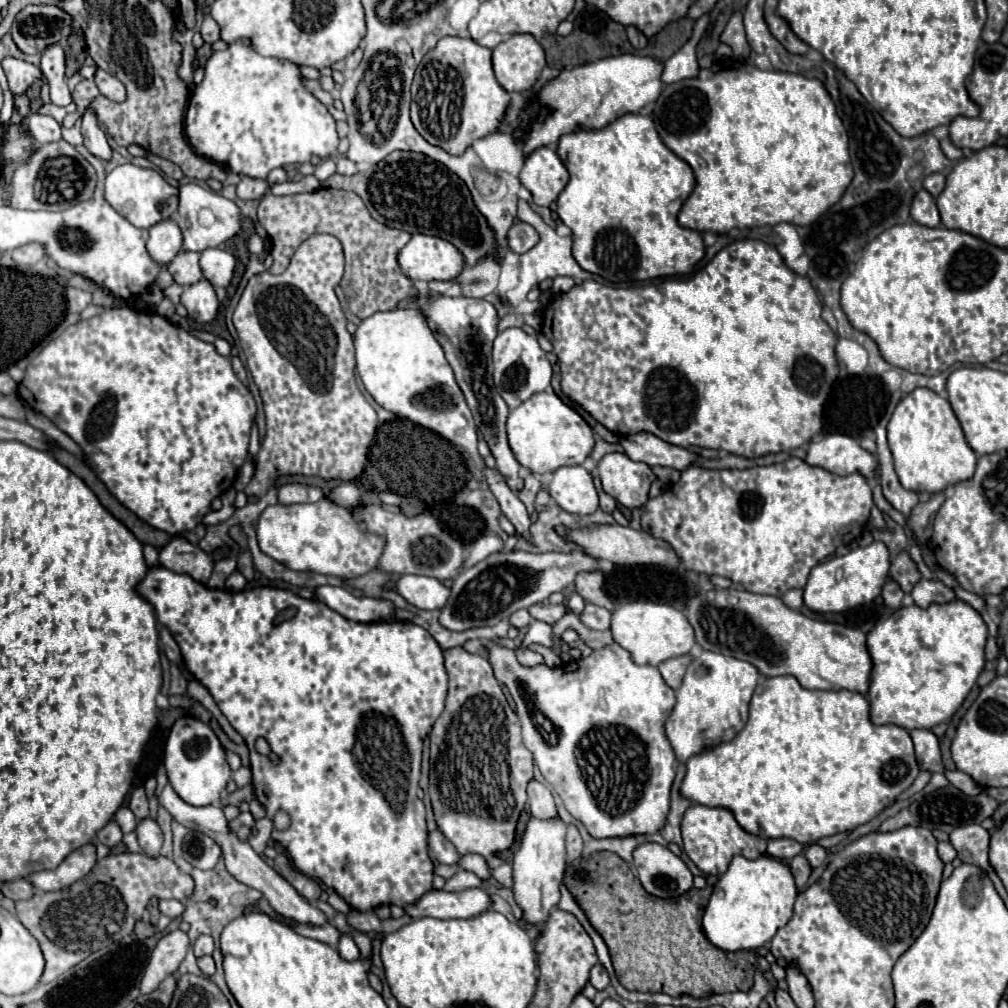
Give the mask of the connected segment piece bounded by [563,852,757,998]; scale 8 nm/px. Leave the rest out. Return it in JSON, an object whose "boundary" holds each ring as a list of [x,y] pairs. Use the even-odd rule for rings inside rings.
{"boundary":[[[597,852],[597,854],[591,854],[587,860],[577,860],[575,864],[569,864],[563,882],[567,884],[567,888],[573,892],[573,896],[585,910],[593,928],[603,936],[605,944],[609,946],[615,974],[627,990],[663,992],[669,996],[687,994],[693,998],[705,998],[711,994],[727,994],[737,990],[741,992],[751,990],[755,970],[757,970],[755,954],[749,950],[741,950],[741,952],[719,950],[707,940],[701,928],[703,906],[707,904],[711,896],[711,886],[703,890],[691,888],[689,892],[685,892],[683,896],[675,900],[655,898],[639,884],[639,878],[633,874],[629,864],[611,852]]]}

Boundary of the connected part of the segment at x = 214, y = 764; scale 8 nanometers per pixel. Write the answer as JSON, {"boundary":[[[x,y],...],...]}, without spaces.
{"boundary":[[[181,716],[173,724],[165,746],[165,770],[175,792],[193,806],[219,802],[223,788],[231,780],[231,768],[225,760],[225,750],[219,744],[215,732],[193,716]]]}

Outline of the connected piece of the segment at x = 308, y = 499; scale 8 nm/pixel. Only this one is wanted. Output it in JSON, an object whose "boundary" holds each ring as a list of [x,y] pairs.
{"boundary":[[[287,484],[279,490],[279,504],[313,504],[321,500],[323,492],[315,486],[301,486],[301,484]]]}

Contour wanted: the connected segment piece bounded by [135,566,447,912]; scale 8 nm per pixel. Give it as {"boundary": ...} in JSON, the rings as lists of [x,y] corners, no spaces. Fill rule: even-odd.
{"boundary":[[[153,566],[147,570],[145,578],[135,586],[139,596],[143,596],[155,610],[157,622],[165,626],[175,642],[181,648],[181,656],[187,664],[187,670],[211,692],[219,710],[231,722],[231,726],[243,736],[249,752],[251,752],[251,772],[253,772],[253,788],[257,800],[265,806],[267,818],[273,820],[277,810],[285,810],[291,816],[291,826],[287,830],[273,828],[271,838],[281,842],[289,852],[295,868],[305,876],[321,880],[329,888],[333,888],[349,906],[357,912],[369,912],[379,906],[399,906],[415,904],[423,892],[433,890],[433,862],[427,852],[427,826],[425,826],[425,804],[417,798],[417,784],[421,776],[421,750],[423,740],[429,734],[433,722],[439,718],[445,706],[447,696],[447,672],[443,666],[443,654],[435,638],[421,626],[411,622],[371,622],[359,624],[343,618],[335,610],[327,608],[323,602],[305,600],[289,590],[279,588],[253,588],[241,592],[229,590],[213,590],[205,588],[191,576],[175,574],[163,566]],[[263,736],[271,746],[271,752],[279,756],[279,762],[273,764],[269,756],[263,756],[255,750],[255,740]]]}

